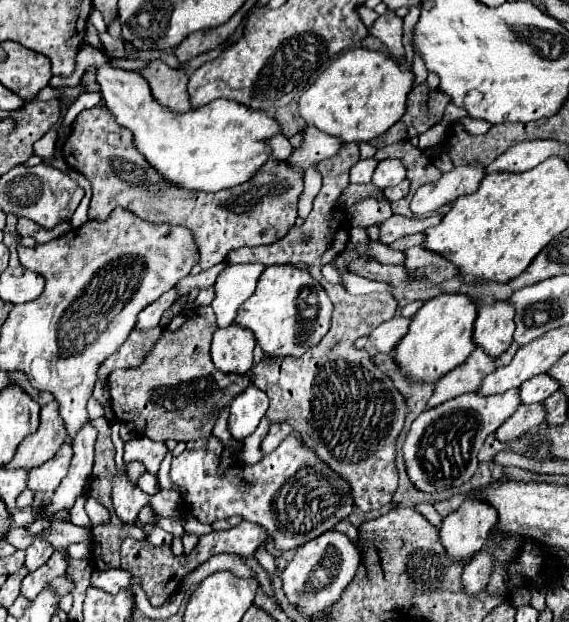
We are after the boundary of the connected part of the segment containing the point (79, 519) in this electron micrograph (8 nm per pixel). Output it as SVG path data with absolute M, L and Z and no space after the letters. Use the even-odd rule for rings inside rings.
M78 497L78 505L74 505L74 509L70 509L70 517L72 517L74 525L91 528L90 517L84 511L84 501L86 501L86 497Z

